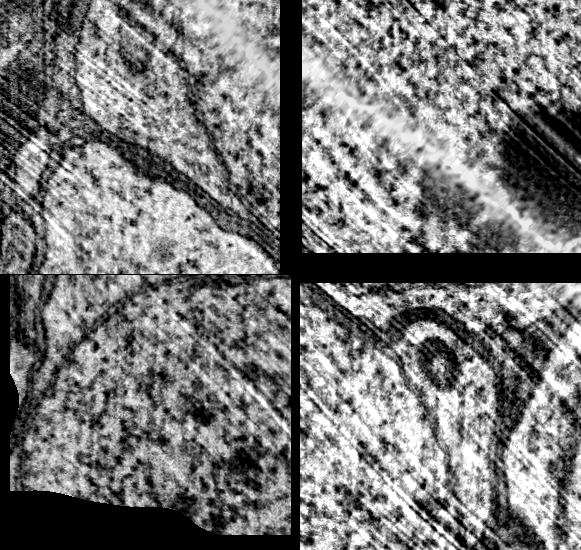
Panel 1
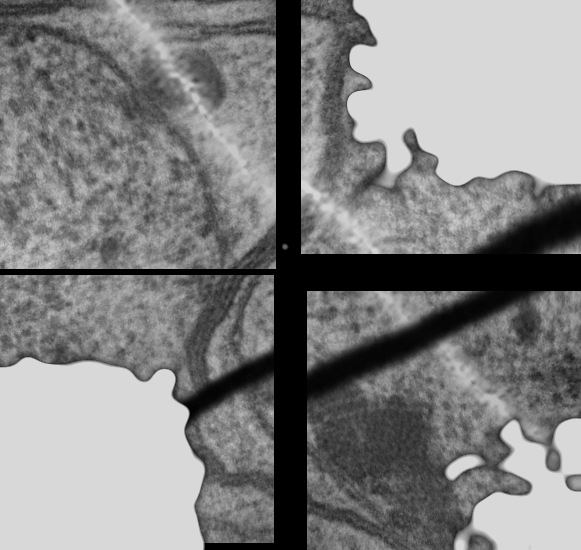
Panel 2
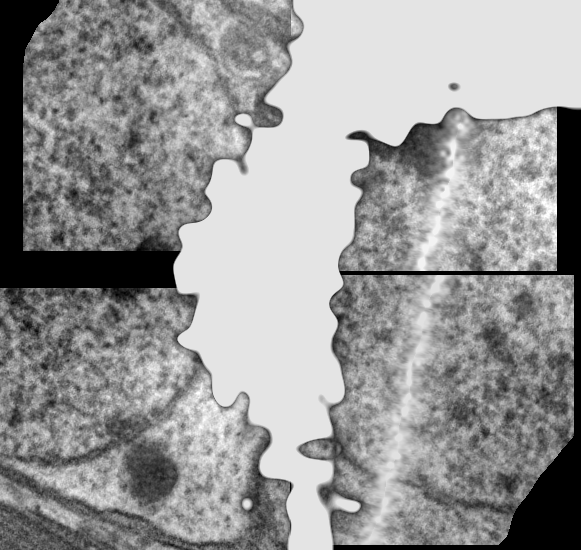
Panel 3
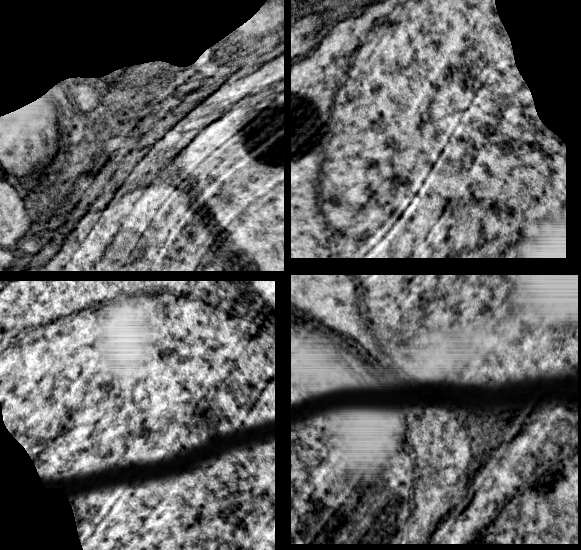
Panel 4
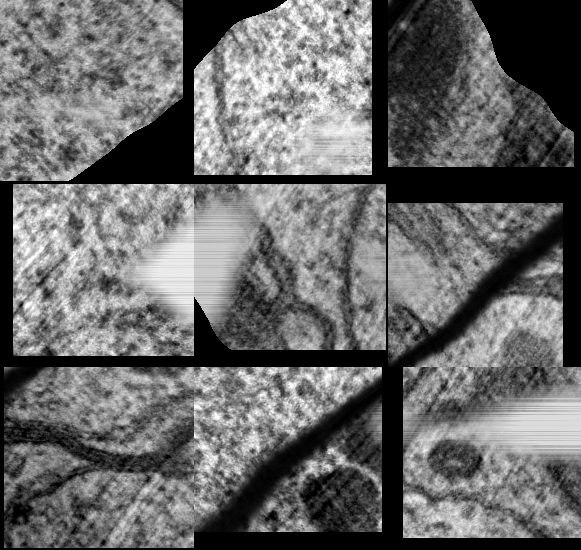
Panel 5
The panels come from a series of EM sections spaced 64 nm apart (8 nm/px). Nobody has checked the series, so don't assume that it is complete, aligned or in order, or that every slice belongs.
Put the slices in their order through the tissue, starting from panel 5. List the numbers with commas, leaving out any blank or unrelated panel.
5, 1, 3, 2, 4

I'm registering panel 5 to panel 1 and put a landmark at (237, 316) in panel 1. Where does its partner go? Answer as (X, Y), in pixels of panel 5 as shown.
(64, 536)

